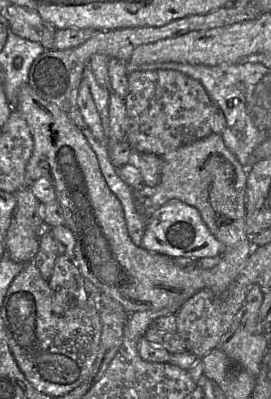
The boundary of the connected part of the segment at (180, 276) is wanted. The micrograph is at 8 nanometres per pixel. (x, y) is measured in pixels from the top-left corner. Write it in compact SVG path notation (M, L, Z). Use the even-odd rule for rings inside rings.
M29 83L20 87L17 95L18 110L26 120L34 141L32 155L26 166L26 186L41 177L49 177L55 187L57 201L65 217L65 226L74 234L76 244L73 261L82 276L90 280L101 293L120 303L127 313L158 310L170 305L182 306L201 289L210 289L220 295L233 282L254 249L246 233L245 190L247 169L226 147L221 135L211 133L205 138L181 146L163 159L160 182L155 187L144 184L137 188L147 206L159 208L170 201L182 201L195 207L210 232L223 244L224 252L220 263L210 269L196 266L182 267L175 259L163 254L149 252L134 244L129 236L124 211L120 200L108 187L101 172L95 151L91 148L80 128L73 124L68 113L62 111L35 91Z

